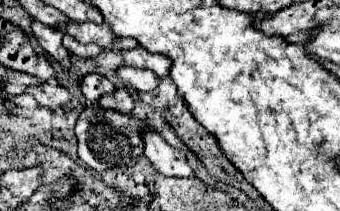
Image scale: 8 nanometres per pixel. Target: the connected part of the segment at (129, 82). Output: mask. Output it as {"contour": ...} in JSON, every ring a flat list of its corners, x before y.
{"contour":[[123,65,115,71,115,75,123,81,125,87,135,89,135,91,151,91,159,83,159,77,153,75,153,71,149,69,133,69,133,67]]}

